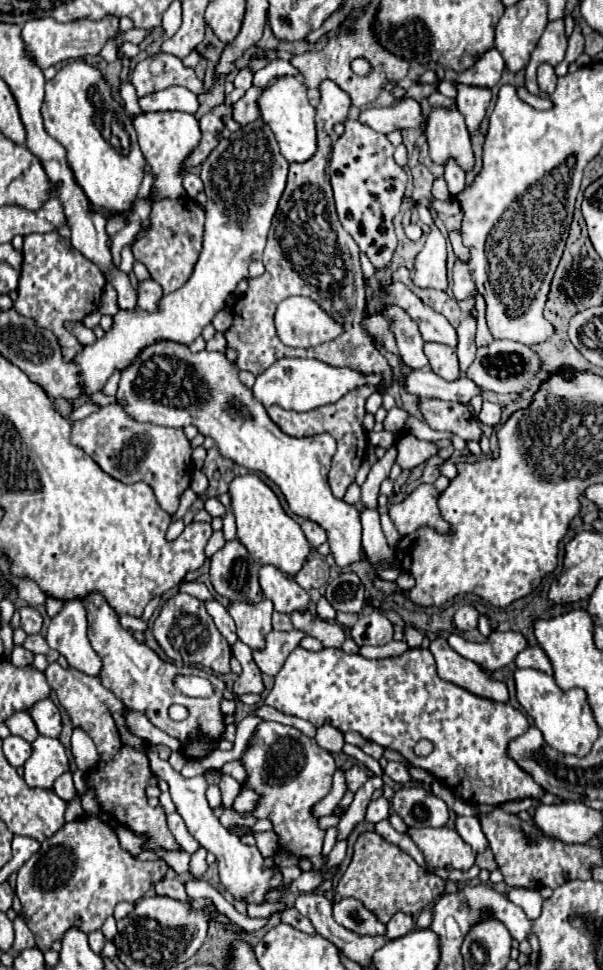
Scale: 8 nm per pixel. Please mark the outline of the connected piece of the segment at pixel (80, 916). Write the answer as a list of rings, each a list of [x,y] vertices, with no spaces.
[[[81,818],[67,822],[23,864],[17,872],[15,894],[21,902],[25,922],[35,934],[37,948],[47,952],[73,926],[85,934],[101,930],[105,918],[113,914],[119,902],[135,904],[167,870],[169,866],[161,860],[135,860],[119,846],[115,832],[103,820]]]

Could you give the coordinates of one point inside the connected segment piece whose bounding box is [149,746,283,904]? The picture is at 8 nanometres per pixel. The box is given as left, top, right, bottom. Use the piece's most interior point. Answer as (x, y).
(241, 870)

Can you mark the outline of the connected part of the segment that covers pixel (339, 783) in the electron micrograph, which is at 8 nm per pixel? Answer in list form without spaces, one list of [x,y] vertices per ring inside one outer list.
[[[337,770],[335,776],[333,776],[333,788],[331,788],[331,792],[321,802],[317,802],[313,806],[313,816],[315,818],[329,816],[335,810],[335,806],[339,804],[339,800],[343,798],[343,794],[345,794],[345,774],[341,770]]]

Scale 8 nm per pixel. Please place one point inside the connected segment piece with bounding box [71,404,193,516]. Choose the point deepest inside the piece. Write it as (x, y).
(131, 451)

